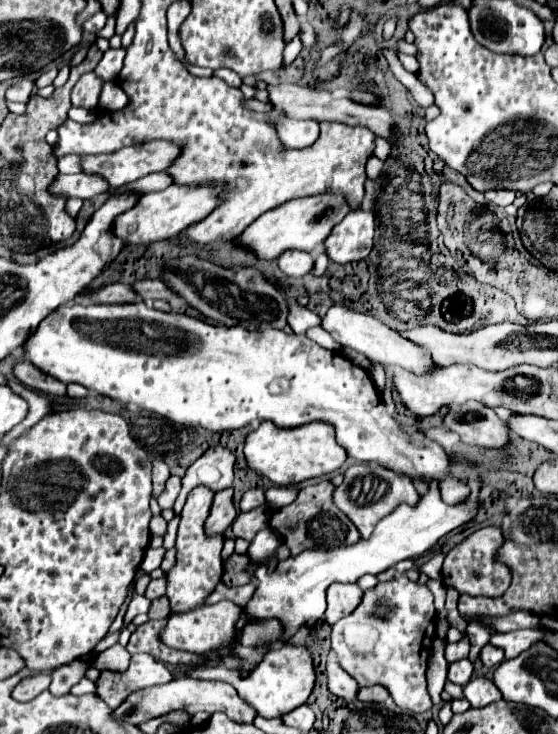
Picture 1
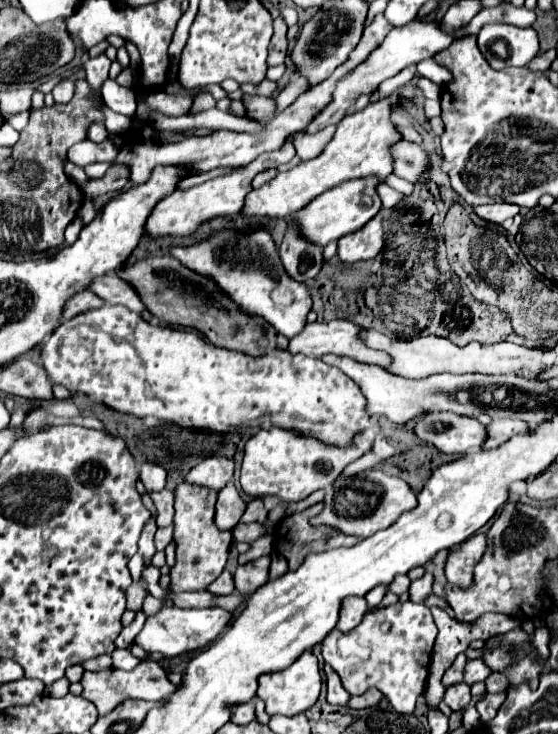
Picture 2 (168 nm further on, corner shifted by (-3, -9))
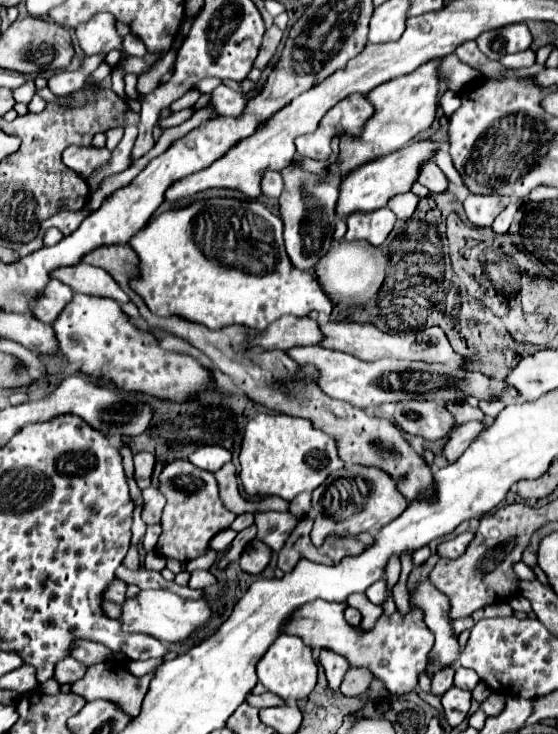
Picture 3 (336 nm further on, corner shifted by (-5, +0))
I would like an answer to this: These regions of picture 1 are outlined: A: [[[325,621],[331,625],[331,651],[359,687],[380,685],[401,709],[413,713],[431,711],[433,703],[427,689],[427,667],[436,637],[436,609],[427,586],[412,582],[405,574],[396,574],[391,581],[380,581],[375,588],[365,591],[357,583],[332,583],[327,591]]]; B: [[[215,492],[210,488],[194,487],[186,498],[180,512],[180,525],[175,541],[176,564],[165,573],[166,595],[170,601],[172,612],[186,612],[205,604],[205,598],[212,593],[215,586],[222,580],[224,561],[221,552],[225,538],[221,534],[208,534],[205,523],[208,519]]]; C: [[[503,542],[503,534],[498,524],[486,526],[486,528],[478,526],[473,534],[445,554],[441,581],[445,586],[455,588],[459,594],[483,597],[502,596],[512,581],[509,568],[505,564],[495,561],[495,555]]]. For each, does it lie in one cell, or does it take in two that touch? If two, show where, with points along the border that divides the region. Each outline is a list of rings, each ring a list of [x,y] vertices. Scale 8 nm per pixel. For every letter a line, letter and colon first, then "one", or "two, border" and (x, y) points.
A: two, border (363, 591), (360, 602), (353, 610), (331, 625)
B: one
C: one

